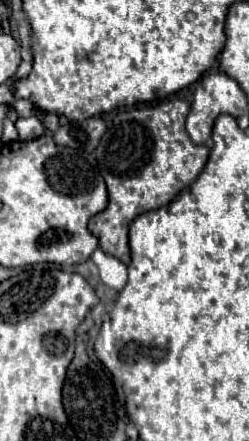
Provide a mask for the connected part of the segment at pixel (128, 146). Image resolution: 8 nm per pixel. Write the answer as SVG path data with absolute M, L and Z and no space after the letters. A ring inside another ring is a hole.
M166 99L166 101L160 101L156 105L144 105L144 107L120 111L108 121L108 131L104 133L104 137L96 149L100 173L102 173L106 187L108 187L108 207L102 213L92 217L92 221L88 223L88 229L92 235L98 237L100 249L104 253L124 261L124 265L130 263L130 247L128 247L130 223L140 213L160 209L160 207L172 203L178 197L178 193L200 175L200 171L204 169L204 165L208 161L208 147L194 145L190 141L190 137L186 135L184 123L186 123L188 111L190 111L190 105L182 99Z

